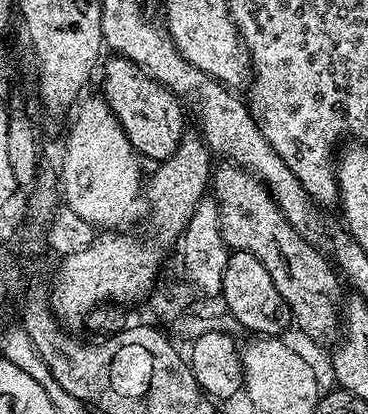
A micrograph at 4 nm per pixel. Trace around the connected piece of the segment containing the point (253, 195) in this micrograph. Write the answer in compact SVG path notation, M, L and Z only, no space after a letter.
M221 163L211 173L211 197L217 203L225 244L230 250L242 249L255 255L267 267L267 275L271 275L275 291L283 295L295 325L313 341L325 341L336 329L338 332L337 304L341 301L338 274L329 258L287 223L265 182L236 163Z

